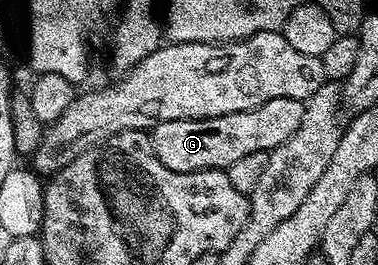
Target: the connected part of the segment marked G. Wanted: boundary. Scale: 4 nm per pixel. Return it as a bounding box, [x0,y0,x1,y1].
[151,98,305,172]

